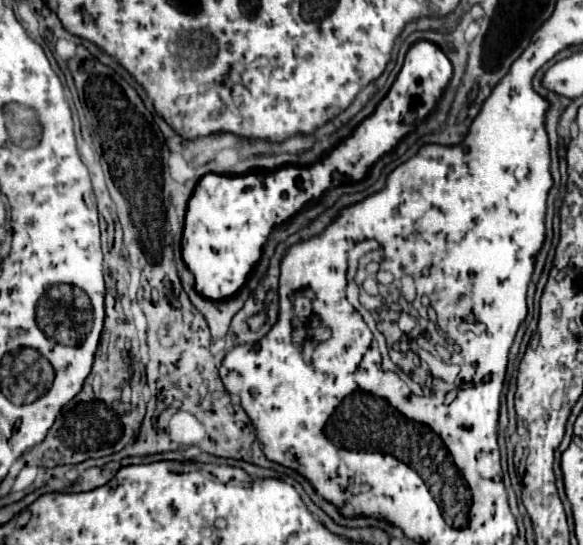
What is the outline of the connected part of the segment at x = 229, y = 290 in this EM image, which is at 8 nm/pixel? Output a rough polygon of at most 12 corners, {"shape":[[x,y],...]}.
{"shape":[[409,47],[377,109],[317,163],[203,175],[183,261],[233,297],[271,229],[431,113],[453,65]]}

